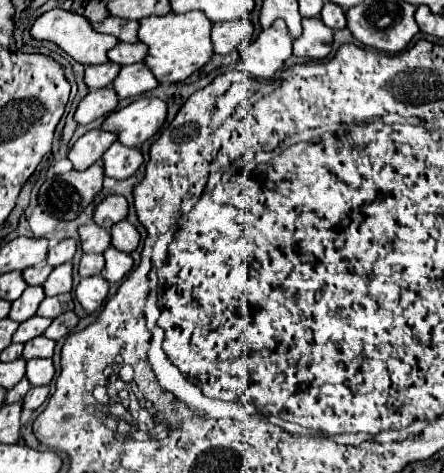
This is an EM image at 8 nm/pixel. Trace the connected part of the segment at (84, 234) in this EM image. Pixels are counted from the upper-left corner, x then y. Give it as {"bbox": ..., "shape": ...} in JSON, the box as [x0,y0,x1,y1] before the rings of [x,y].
{"bbox":[78,222,110,252],"shape":[[[94,222],[80,226],[78,234],[84,252],[104,252],[106,248],[110,248],[110,234],[104,228],[96,226]]]}

